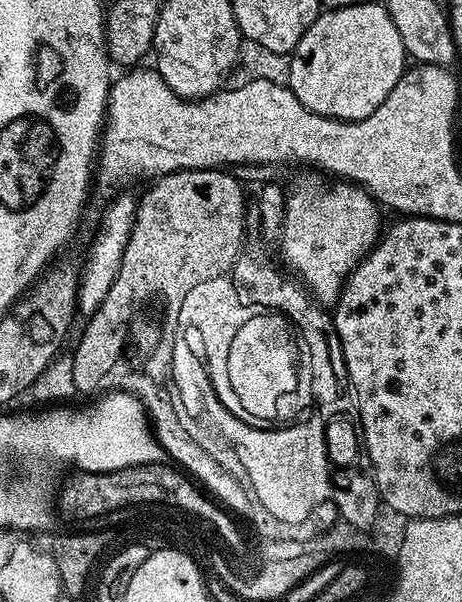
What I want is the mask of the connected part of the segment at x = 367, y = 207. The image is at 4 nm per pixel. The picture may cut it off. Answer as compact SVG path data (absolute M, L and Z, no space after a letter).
M305 178L288 191L279 243L286 264L310 294L321 304L333 304L345 286L349 271L364 260L381 237L383 210L362 186L344 180L328 186L326 179L321 178Z

